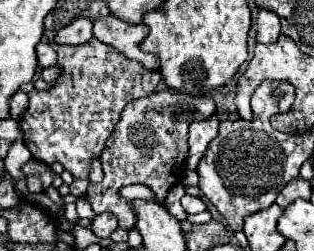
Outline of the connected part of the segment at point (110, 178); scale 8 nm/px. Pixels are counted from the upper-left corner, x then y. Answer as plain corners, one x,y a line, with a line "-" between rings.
159,91
147,97
135,99
127,103
121,113
119,123
115,125
113,135
107,139
107,145
101,153
105,177
101,183
91,183
87,189
87,201
91,203
93,211
105,213
111,211
123,229
135,227
135,211
131,201
119,195
121,187
131,183
147,185
155,193
155,203
163,205
167,191
181,181
185,169
185,157
189,151
187,145
187,129
193,121
205,121
215,113
215,101
207,95
193,97
183,95
179,91

